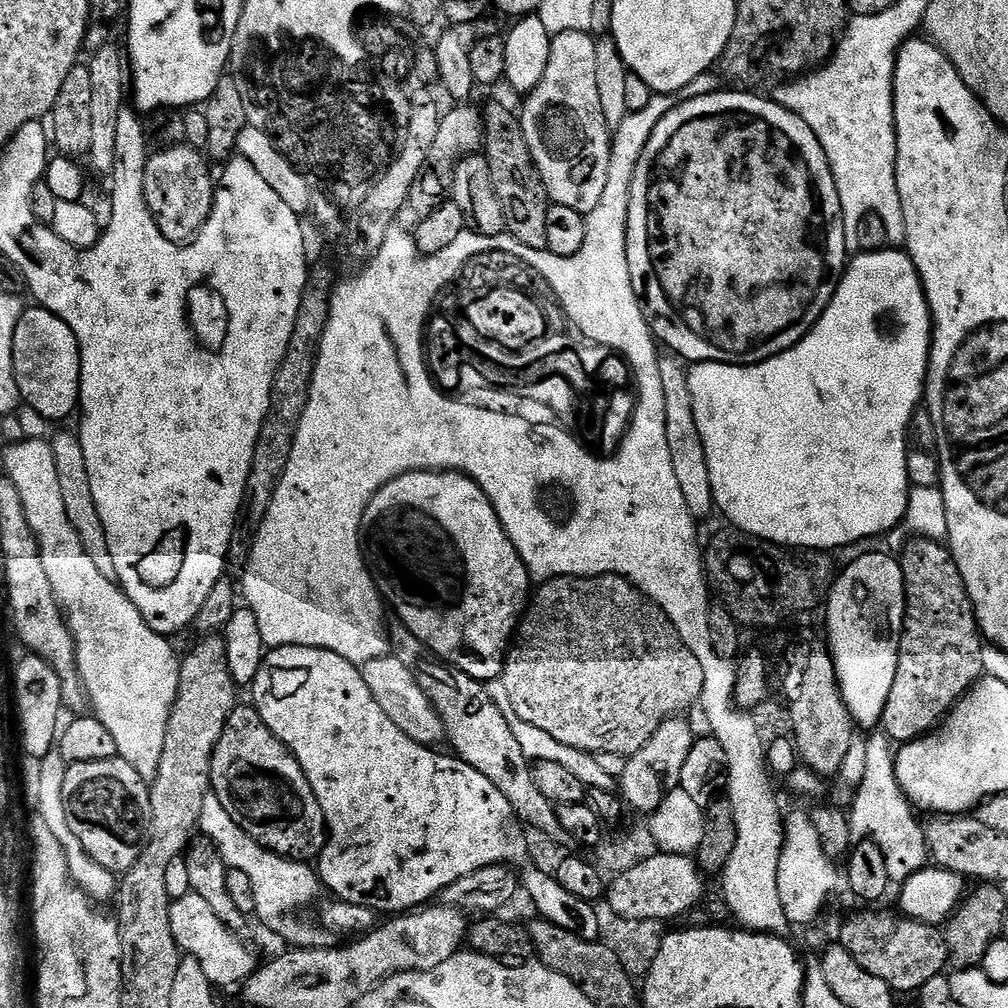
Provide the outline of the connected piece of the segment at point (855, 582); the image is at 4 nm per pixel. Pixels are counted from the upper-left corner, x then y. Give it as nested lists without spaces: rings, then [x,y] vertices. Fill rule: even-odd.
[[[892,554],[864,556],[853,565],[845,567],[840,573],[835,577],[826,597],[826,609],[828,608],[826,643],[833,666],[836,668],[836,682],[840,687],[840,696],[844,699],[849,715],[852,716],[853,725],[857,729],[872,730],[883,721],[886,698],[890,698],[890,686],[894,686],[894,674],[898,670],[900,634],[904,630],[904,575],[900,569],[899,559]]]

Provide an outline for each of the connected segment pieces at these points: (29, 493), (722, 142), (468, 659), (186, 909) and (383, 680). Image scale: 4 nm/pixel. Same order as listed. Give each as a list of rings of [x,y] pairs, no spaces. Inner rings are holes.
[[[25,438],[16,444],[8,444],[5,449],[4,468],[8,471],[5,472],[7,479],[14,482],[18,496],[22,498],[26,522],[36,536],[36,544],[40,548],[42,570],[46,570],[50,590],[60,605],[62,615],[68,621],[68,629],[76,641],[76,669],[80,682],[84,685],[87,703],[96,711],[93,712],[95,719],[100,720],[102,726],[110,732],[110,738],[114,738],[116,756],[130,762],[130,766],[138,770],[145,782],[151,782],[155,780],[160,765],[170,714],[178,694],[181,657],[176,657],[176,652],[172,649],[173,641],[150,630],[142,614],[138,614],[134,602],[130,602],[130,598],[125,596],[109,577],[104,576],[98,566],[94,566],[90,554],[86,554],[74,526],[70,526],[70,518],[66,518],[62,485],[58,483],[58,469],[54,467],[54,450],[51,443],[47,439]]]
[[[717,90],[715,92],[709,92],[707,96],[695,96],[690,100],[690,106],[692,106],[692,112],[696,114],[696,118],[694,118],[694,122],[688,122],[688,124],[686,124],[686,128],[684,128],[686,134],[680,134],[678,138],[674,136],[676,126],[670,122],[672,116],[666,114],[666,118],[662,118],[662,122],[658,122],[658,126],[654,126],[654,134],[650,134],[650,142],[646,142],[646,150],[642,150],[642,158],[638,162],[636,173],[634,174],[632,197],[630,198],[630,210],[628,211],[628,261],[630,262],[630,278],[632,279],[632,285],[634,286],[634,294],[638,298],[641,310],[644,311],[644,316],[648,320],[648,325],[652,327],[653,337],[655,337],[663,347],[665,344],[666,347],[673,348],[673,350],[677,352],[673,352],[677,357],[683,358],[688,362],[707,362],[709,364],[761,364],[764,360],[769,360],[771,356],[777,356],[779,352],[784,352],[787,348],[793,348],[794,345],[796,345],[799,340],[816,325],[817,318],[823,314],[826,310],[826,306],[831,302],[832,295],[836,293],[836,288],[840,284],[840,277],[844,275],[846,261],[850,256],[850,250],[846,246],[844,215],[842,214],[840,199],[838,198],[838,186],[834,182],[834,174],[830,170],[830,162],[826,158],[826,154],[822,150],[822,146],[818,142],[814,130],[810,130],[810,126],[806,126],[806,122],[802,122],[802,118],[798,114],[786,110],[772,98],[768,99],[768,124],[752,124],[752,116],[756,116],[756,120],[760,120],[760,114],[756,114],[756,104],[752,104],[752,100],[756,95],[757,93],[755,91],[742,90],[742,114],[744,114],[744,116],[736,114],[736,90],[726,90],[726,92]],[[711,98],[714,98],[714,122],[712,122],[712,124],[710,124],[708,120],[704,120],[704,118],[712,118],[712,116],[700,116],[700,114],[708,114],[708,104],[712,104]],[[796,172],[810,172],[810,174],[812,174],[812,176],[806,180],[806,182],[808,182],[808,196],[810,196],[810,202],[808,202],[808,208],[810,208],[810,210],[806,212],[808,216],[806,216],[806,224],[804,224],[804,232],[802,232],[802,248],[800,248],[798,254],[788,254],[788,256],[792,256],[792,260],[794,260],[794,264],[792,264],[790,268],[788,268],[786,264],[782,264],[782,266],[774,266],[774,270],[768,270],[768,216],[774,218],[774,226],[784,226],[784,224],[786,224],[786,216],[792,216],[792,214],[794,214],[794,210],[796,210],[796,202],[800,202],[800,196],[804,198],[804,194],[800,194],[800,192],[804,192],[804,180],[802,180],[800,176],[796,176]]]
[[[425,470],[407,472],[397,480],[391,480],[368,504],[362,525],[362,544],[366,549],[366,564],[370,569],[374,583],[383,599],[396,611],[395,619],[408,627],[441,660],[447,662],[457,672],[465,672],[470,678],[481,682],[495,681],[504,671],[504,658],[514,640],[514,633],[519,625],[521,615],[530,599],[530,577],[522,558],[510,542],[498,514],[486,494],[471,478],[463,472],[451,470]]]
[[[189,890],[172,904],[172,933],[181,953],[193,956],[202,966],[208,981],[217,989],[228,988],[231,984],[243,985],[258,967],[258,959],[248,949],[251,947],[237,938],[194,891]]]
[[[389,654],[382,658],[374,658],[374,662],[368,662],[362,666],[364,681],[370,694],[374,696],[374,702],[382,708],[382,714],[390,720],[402,732],[406,738],[410,738],[418,744],[436,746],[439,740],[445,739],[442,718],[434,710],[430,698],[422,694],[418,682],[414,682],[414,674],[402,666],[400,659],[395,654]]]

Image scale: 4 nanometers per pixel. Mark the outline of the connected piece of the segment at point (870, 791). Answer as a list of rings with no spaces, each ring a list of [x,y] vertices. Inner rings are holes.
[[[880,730],[873,731],[869,736],[872,737],[868,740],[868,753],[864,756],[864,777],[852,800],[850,828],[857,837],[873,840],[879,846],[886,858],[892,884],[899,886],[914,873],[929,867],[928,844],[924,841],[921,823],[912,818],[912,805],[896,784],[893,741]]]

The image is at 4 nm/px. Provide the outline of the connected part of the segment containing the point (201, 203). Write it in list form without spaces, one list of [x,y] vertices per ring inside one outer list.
[[[187,146],[160,148],[149,155],[143,186],[144,197],[158,230],[162,230],[162,234],[170,242],[187,245],[200,235],[204,223],[210,218],[216,188],[207,163],[209,161],[203,151]]]

